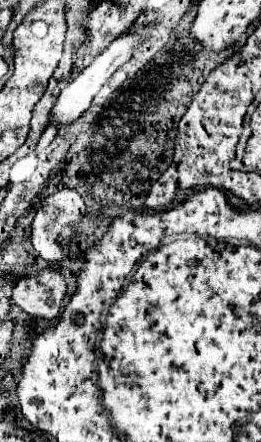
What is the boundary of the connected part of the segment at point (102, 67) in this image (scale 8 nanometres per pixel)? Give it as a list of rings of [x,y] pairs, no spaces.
[[[130,28],[130,32],[126,32],[126,34],[122,34],[120,38],[116,38],[102,54],[98,54],[98,56],[92,60],[92,64],[90,64],[88,68],[84,68],[84,70],[80,72],[80,76],[78,76],[74,82],[70,82],[70,84],[60,92],[58,102],[56,102],[54,108],[50,110],[50,120],[48,120],[48,124],[50,124],[50,126],[56,126],[56,128],[62,128],[62,126],[66,126],[66,124],[74,124],[74,122],[92,106],[94,96],[96,96],[96,94],[100,92],[100,88],[108,82],[108,78],[110,78],[122,64],[126,64],[126,62],[130,60],[132,50],[136,48],[136,44],[138,44],[140,40],[142,40],[142,38],[136,36],[134,30]]]

